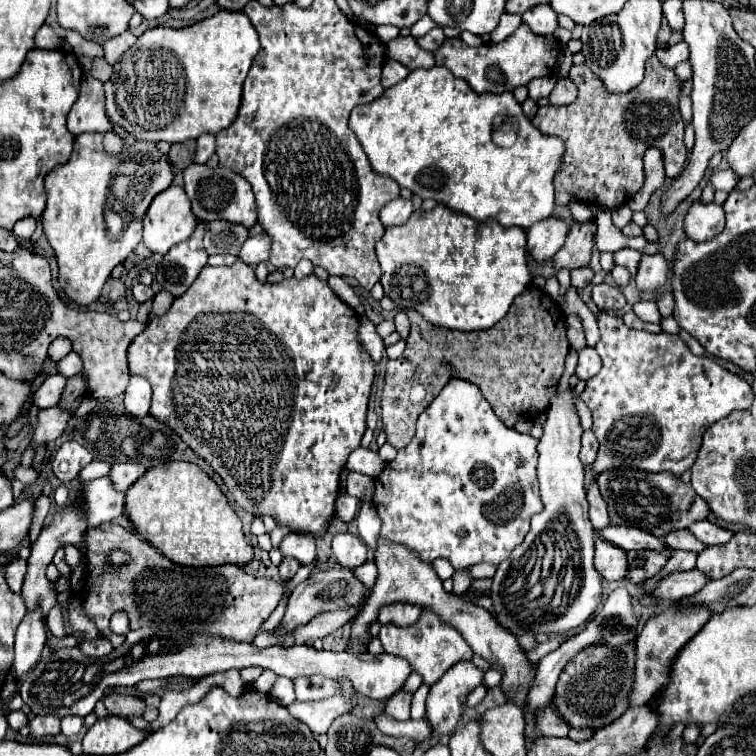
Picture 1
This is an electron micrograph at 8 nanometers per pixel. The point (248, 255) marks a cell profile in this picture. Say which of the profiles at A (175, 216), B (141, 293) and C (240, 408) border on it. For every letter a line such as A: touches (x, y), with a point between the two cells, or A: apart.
A: apart
B: apart
C: touches (245, 262)

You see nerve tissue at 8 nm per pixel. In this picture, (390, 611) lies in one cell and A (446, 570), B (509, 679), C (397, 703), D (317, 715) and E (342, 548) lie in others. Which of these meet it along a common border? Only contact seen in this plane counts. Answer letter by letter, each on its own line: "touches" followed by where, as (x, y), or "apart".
A: apart
B: touches (398, 601)
C: apart
D: apart
E: apart

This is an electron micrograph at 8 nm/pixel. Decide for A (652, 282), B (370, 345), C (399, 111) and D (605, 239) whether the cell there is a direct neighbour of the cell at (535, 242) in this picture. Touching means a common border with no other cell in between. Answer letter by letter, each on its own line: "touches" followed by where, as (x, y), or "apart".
A: apart
B: apart
C: touches (540, 220)
D: apart

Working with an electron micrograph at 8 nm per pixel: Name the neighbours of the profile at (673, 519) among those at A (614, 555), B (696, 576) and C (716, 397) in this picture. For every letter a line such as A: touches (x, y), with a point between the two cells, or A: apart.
A: apart
B: apart
C: touches (639, 469)

